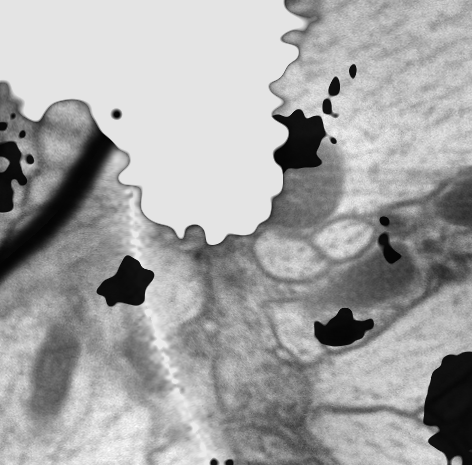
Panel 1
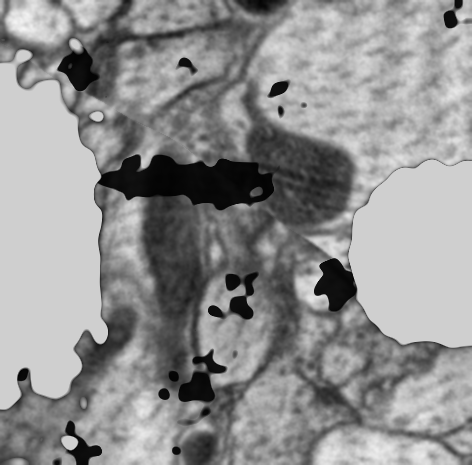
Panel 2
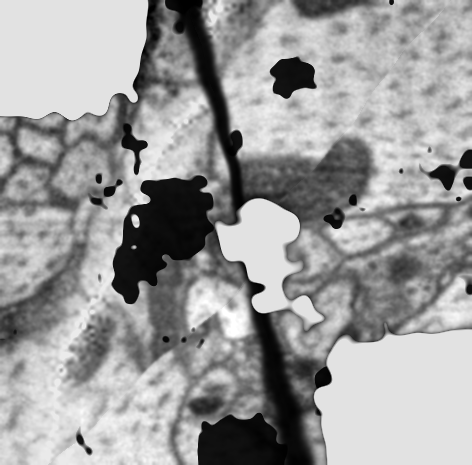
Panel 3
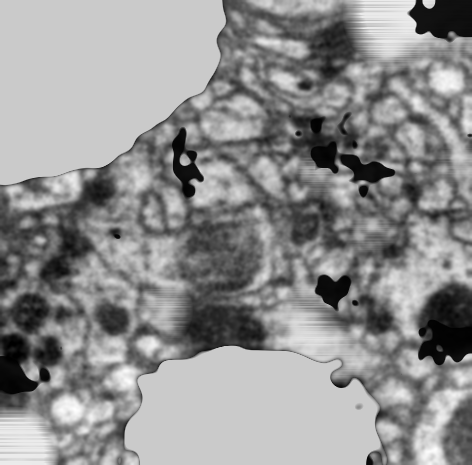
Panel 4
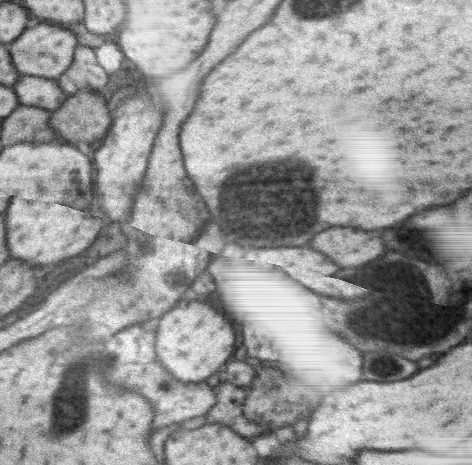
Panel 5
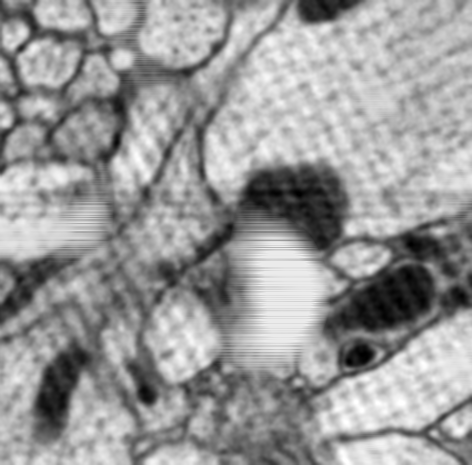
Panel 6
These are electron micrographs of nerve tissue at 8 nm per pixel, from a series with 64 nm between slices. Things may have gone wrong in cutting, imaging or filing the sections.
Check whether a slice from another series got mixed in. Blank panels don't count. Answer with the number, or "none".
4

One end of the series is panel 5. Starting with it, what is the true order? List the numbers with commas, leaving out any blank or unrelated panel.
5, 6, 1, 3, 2

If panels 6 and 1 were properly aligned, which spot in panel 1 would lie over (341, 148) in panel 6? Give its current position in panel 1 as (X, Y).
(329, 126)

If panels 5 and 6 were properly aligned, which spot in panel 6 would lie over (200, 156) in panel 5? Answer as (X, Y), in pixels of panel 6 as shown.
(219, 161)

